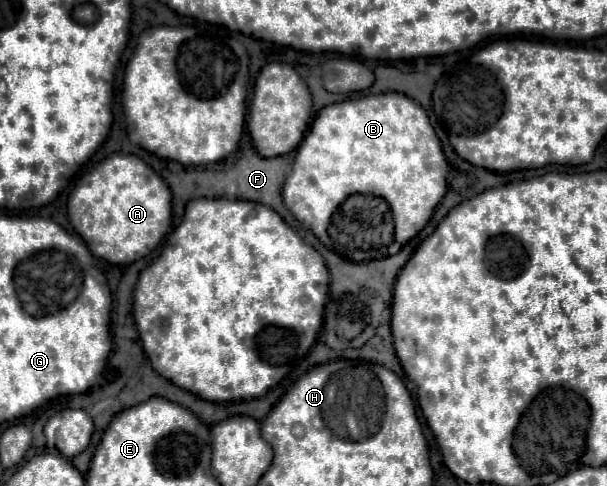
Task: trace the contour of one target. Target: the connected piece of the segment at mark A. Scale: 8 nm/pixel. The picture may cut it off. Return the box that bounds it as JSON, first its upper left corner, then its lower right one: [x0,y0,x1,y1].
[67,153,171,265]

